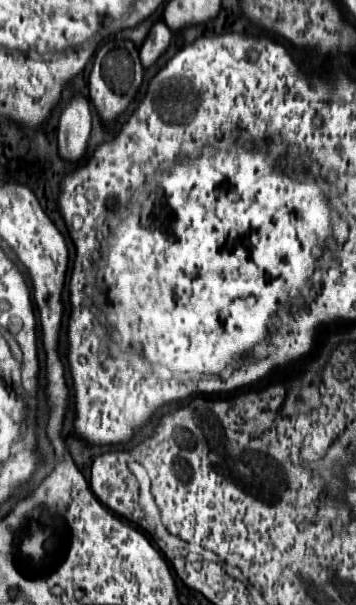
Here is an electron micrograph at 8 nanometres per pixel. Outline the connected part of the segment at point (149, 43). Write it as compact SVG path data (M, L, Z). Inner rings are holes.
M157 22L141 46L139 58L143 68L151 68L159 60L159 56L167 50L169 42L171 42L171 30L165 26L165 22Z

